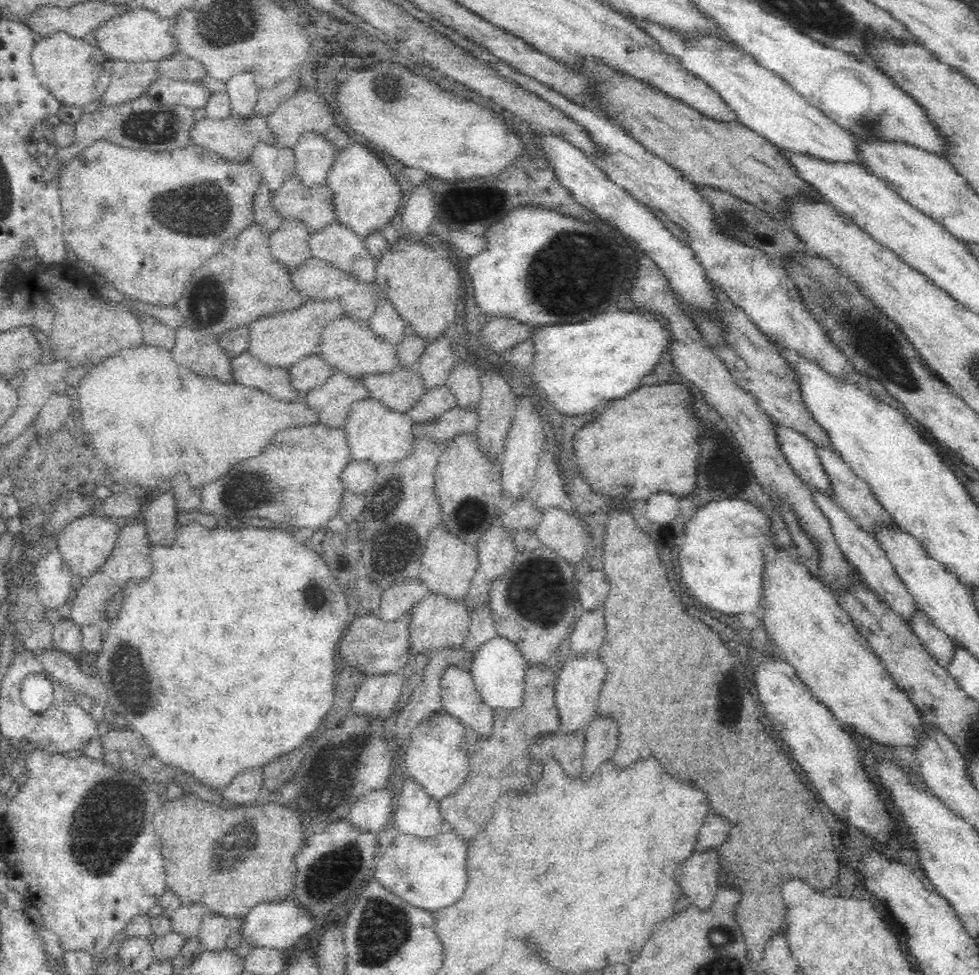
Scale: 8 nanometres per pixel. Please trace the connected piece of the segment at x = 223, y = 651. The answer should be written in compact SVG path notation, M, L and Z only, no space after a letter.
M191 522L187 526L177 526L170 547L151 546L147 559L147 577L141 584L129 585L124 590L118 622L109 626L108 634L103 640L98 678L105 687L108 704L117 714L124 716L128 729L142 736L154 764L172 766L175 770L192 774L192 783L217 789L228 784L234 774L246 768L260 768L272 762L278 754L290 752L292 748L303 745L308 734L316 734L322 726L320 718L329 712L333 703L332 674L335 672L332 656L336 655L337 644L341 639L340 632L343 633L347 629L355 613L348 596L339 588L337 579L322 556L310 550L308 546L301 546L294 536L283 530L253 527L208 530Z

